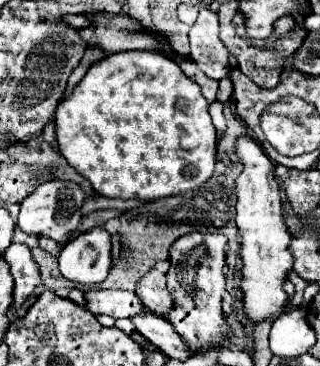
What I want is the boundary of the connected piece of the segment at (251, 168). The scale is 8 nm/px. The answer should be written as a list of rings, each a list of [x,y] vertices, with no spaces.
[[[249,135],[237,141],[237,153],[243,161],[245,169],[237,179],[237,227],[241,233],[241,285],[243,291],[243,313],[251,323],[275,321],[289,299],[283,291],[283,283],[287,281],[287,273],[293,269],[293,255],[289,251],[291,233],[283,217],[279,183],[275,181],[275,165],[273,161],[259,149]]]

